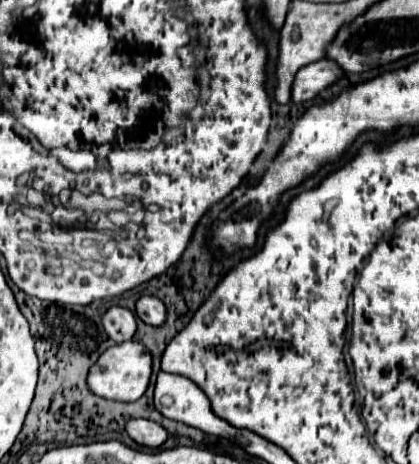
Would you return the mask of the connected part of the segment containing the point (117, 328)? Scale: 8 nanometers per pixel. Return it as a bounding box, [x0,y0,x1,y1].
[102,307,136,343]

